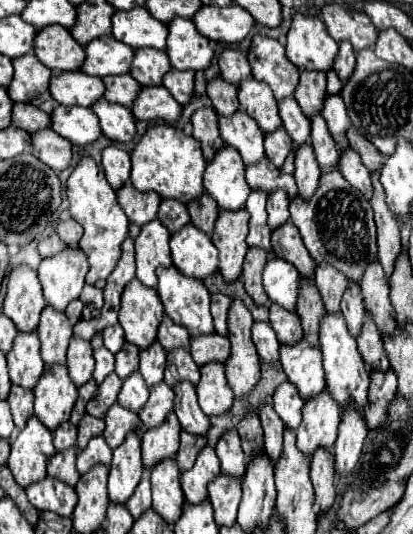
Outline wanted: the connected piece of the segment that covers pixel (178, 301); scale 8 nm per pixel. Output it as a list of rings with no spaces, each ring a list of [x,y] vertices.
[[[168,267],[168,269],[158,269],[158,287],[156,287],[166,315],[188,329],[188,333],[192,337],[200,337],[200,335],[214,335],[214,323],[212,323],[212,313],[210,313],[210,291],[204,287],[202,281],[192,279],[192,277],[182,277],[182,273],[178,273],[178,269]]]

